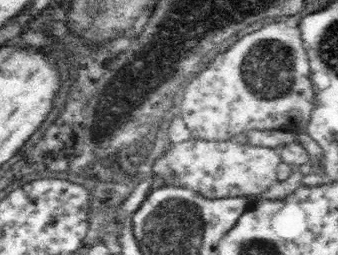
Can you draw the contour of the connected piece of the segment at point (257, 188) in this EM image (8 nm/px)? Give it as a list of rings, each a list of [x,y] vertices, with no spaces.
[[[188,139],[186,142],[174,144],[172,151],[158,160],[152,171],[161,177],[171,174],[171,183],[164,183],[157,178],[154,185],[180,185],[199,192],[205,198],[229,198],[234,196],[250,196],[264,192],[277,179],[276,169],[282,162],[277,148],[264,145],[244,145],[233,140],[202,141]]]

